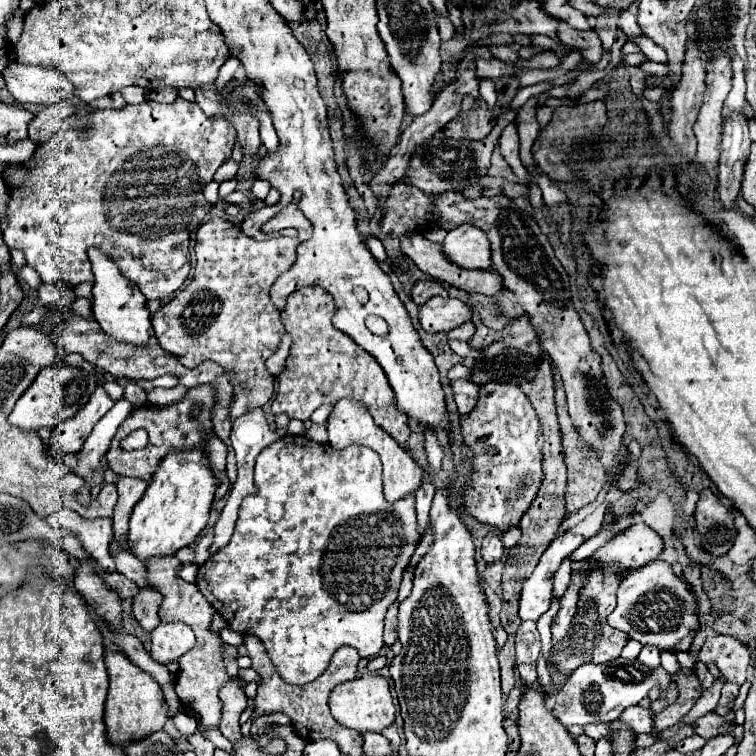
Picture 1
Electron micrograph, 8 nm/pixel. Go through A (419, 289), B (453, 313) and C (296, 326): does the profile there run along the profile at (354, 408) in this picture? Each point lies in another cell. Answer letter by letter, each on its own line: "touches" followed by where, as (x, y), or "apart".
A: apart
B: apart
C: touches (372, 417)

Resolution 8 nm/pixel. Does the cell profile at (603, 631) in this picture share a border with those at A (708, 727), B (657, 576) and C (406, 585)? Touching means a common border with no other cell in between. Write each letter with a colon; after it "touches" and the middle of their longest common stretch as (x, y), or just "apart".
A: apart
B: touches (614, 608)
C: apart

